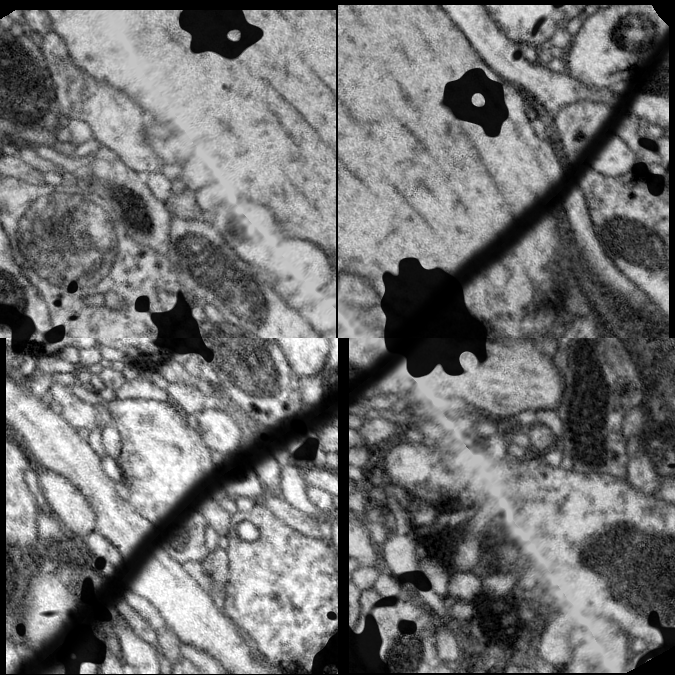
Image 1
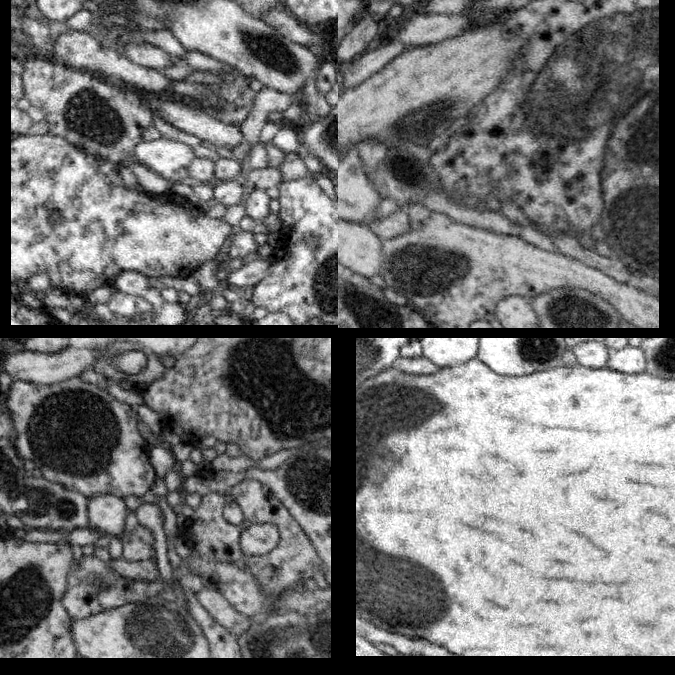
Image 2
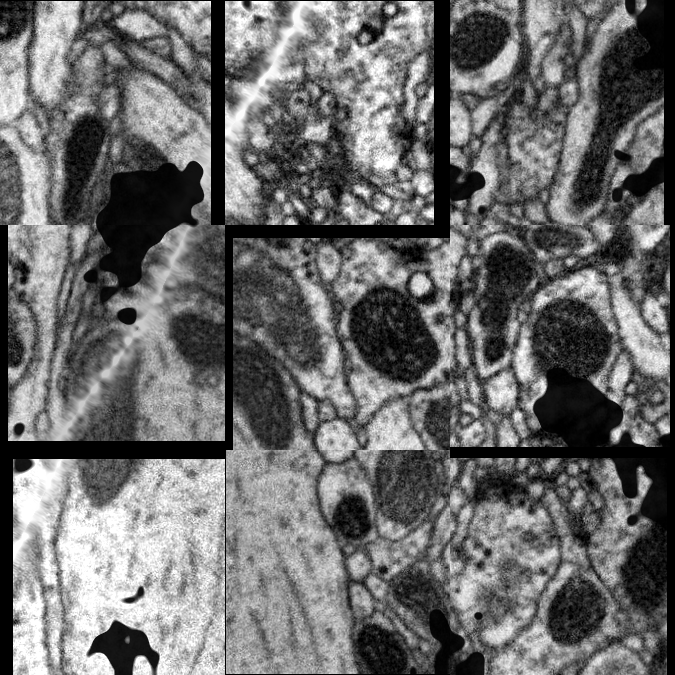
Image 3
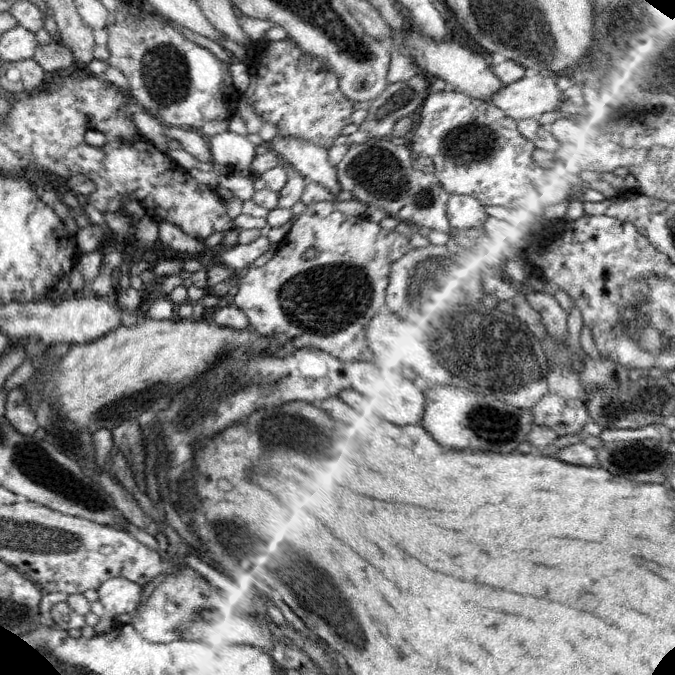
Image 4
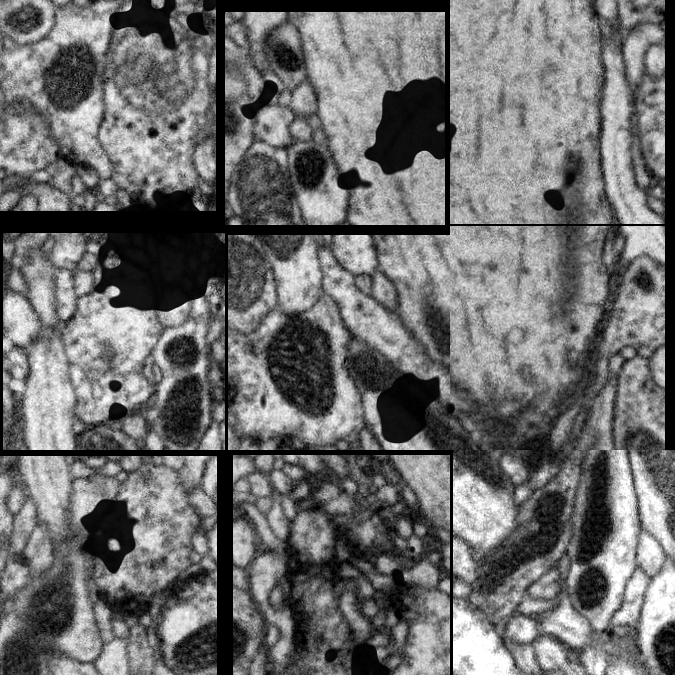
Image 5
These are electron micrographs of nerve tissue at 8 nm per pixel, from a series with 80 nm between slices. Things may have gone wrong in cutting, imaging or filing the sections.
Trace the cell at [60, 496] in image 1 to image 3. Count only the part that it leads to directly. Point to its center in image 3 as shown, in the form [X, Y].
[647, 357]

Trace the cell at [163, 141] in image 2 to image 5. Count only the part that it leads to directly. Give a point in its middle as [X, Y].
[239, 542]

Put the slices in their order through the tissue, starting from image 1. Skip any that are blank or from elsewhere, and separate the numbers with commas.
1, 5, 4, 3, 2

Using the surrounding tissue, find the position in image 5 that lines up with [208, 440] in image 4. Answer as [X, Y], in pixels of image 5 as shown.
[476, 376]

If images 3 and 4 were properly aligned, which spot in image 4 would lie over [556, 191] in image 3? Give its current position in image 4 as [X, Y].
[351, 89]

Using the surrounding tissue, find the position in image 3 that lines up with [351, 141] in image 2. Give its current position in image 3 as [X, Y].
[107, 82]

